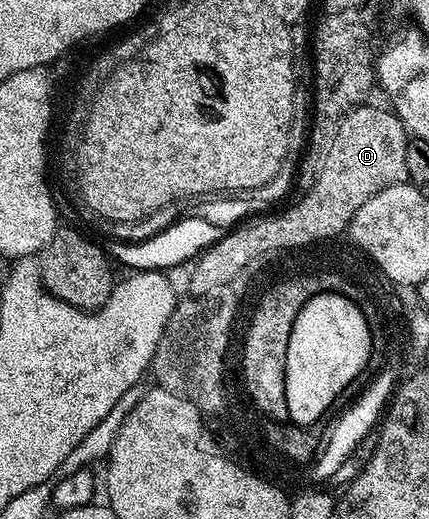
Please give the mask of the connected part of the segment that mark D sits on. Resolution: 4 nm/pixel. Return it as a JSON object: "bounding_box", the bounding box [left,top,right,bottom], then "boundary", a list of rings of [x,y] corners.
{"bounding_box":[191,105,408,295],"boundary":[[[371,105],[356,106],[345,115],[347,122],[343,122],[343,130],[339,130],[339,142],[335,142],[335,150],[331,150],[331,158],[327,159],[322,178],[319,178],[318,186],[315,186],[302,205],[288,205],[276,214],[260,213],[258,216],[248,217],[234,228],[228,229],[223,238],[194,259],[191,266],[195,266],[191,270],[192,295],[202,295],[225,284],[240,271],[243,263],[260,251],[308,242],[311,238],[333,234],[339,227],[350,226],[357,208],[361,208],[365,200],[373,200],[377,192],[408,181],[407,129],[403,127],[403,121],[396,116],[394,110],[386,105]]]}

